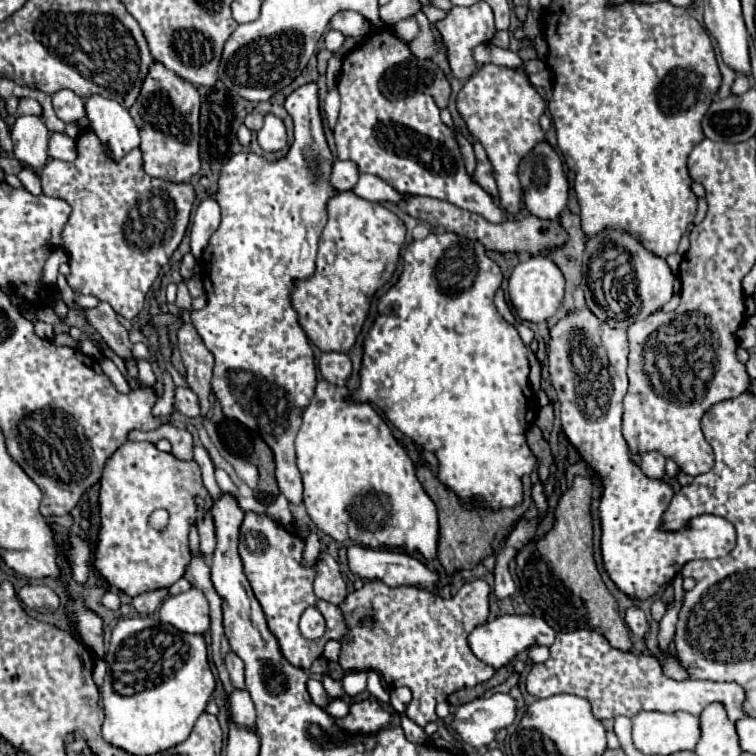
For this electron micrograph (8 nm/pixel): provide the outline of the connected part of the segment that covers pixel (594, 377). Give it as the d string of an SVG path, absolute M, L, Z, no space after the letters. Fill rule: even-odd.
M588 308L568 314L560 324L554 326L554 330L550 330L548 368L550 368L550 382L558 392L558 400L560 400L562 430L568 436L568 440L574 444L574 448L580 452L582 460L602 480L602 496L600 496L598 510L600 510L600 526L602 526L600 548L602 548L604 570L620 592L624 592L630 598L648 600L656 596L662 586L670 584L674 576L680 574L686 562L700 560L700 558L722 558L730 554L730 550L736 546L736 532L726 518L714 514L694 516L684 530L668 532L662 528L662 516L672 502L674 488L670 486L670 482L662 478L648 478L640 470L640 466L632 462L628 444L622 436L622 398L626 396L628 390L626 354L628 354L626 332L624 330L612 332L604 322L598 322L598 318L594 318L594 314Z

